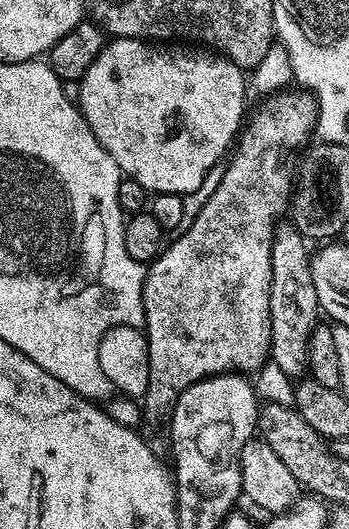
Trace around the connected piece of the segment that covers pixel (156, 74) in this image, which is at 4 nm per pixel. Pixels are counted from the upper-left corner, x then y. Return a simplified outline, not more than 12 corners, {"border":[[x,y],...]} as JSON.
{"border":[[102,44],[87,127],[128,180],[190,195],[242,128],[201,47]]}

